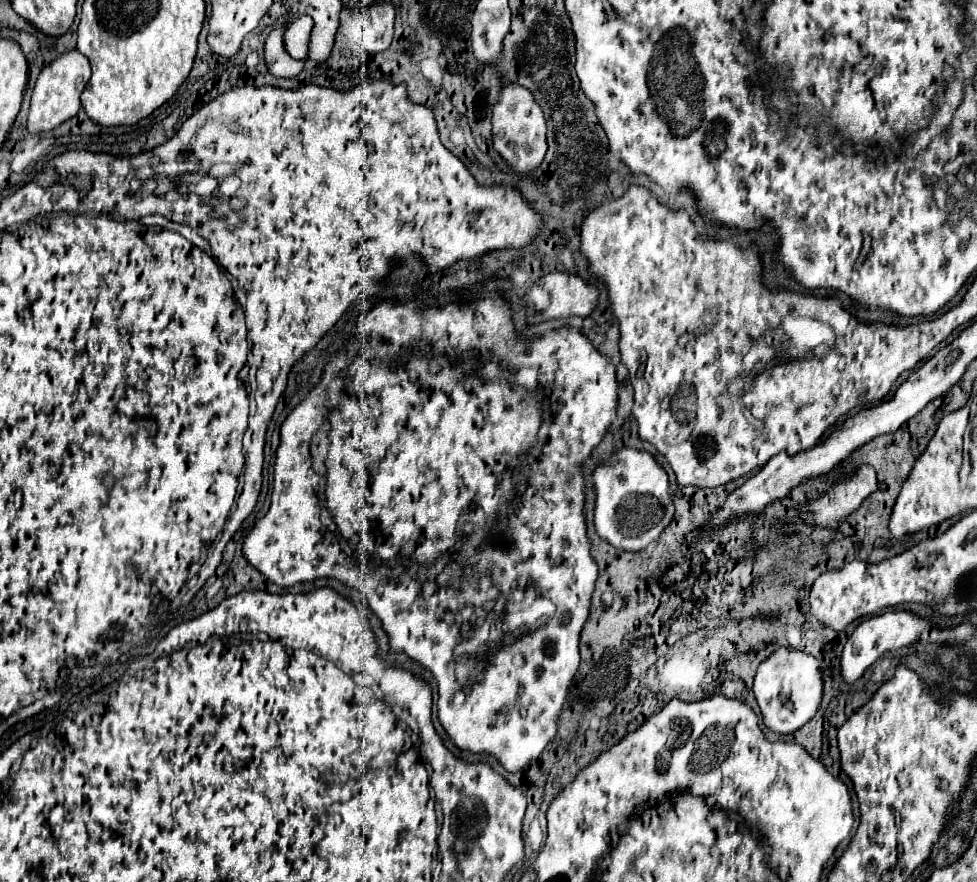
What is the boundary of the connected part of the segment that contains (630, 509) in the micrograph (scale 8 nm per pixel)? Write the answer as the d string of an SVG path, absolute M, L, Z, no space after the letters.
M620 450L596 464L594 472L594 528L596 534L618 550L638 552L646 548L668 526L674 516L672 498L668 494L668 476L648 452Z

